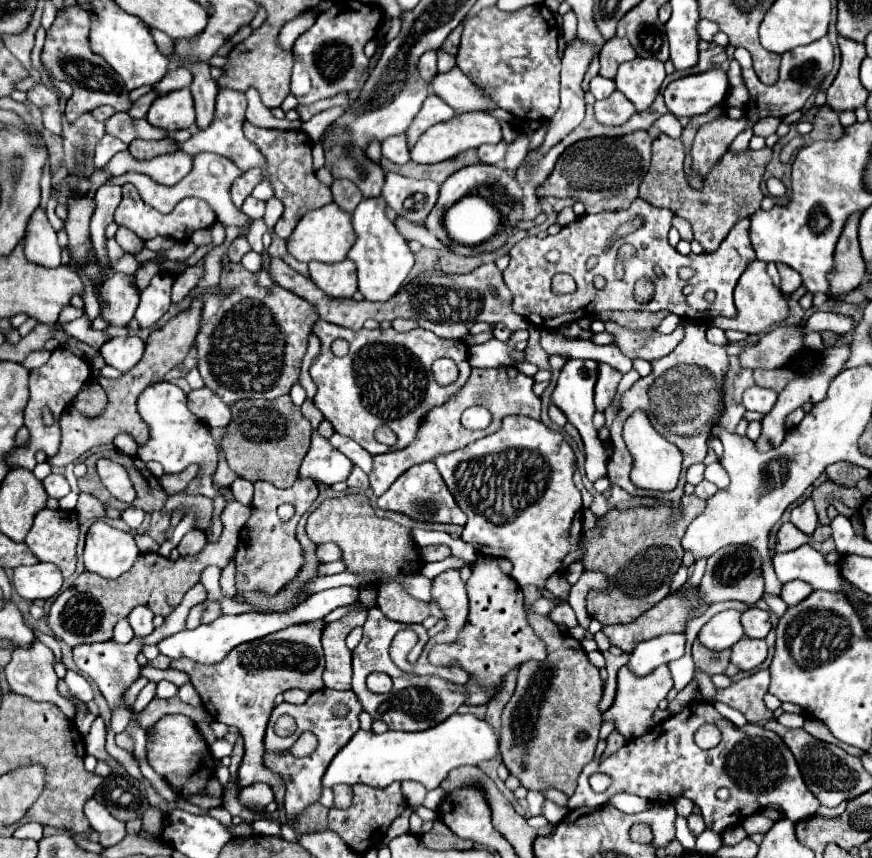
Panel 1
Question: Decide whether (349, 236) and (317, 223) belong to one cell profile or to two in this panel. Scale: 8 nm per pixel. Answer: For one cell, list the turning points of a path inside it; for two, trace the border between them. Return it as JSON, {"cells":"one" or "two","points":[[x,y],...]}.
{"cells":"one","points":[[333,233]]}

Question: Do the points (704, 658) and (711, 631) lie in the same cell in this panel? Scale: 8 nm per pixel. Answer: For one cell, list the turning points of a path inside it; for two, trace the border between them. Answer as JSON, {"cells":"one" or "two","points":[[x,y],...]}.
{"cells":"two","points":[[695,639],[699,640],[705,647],[707,647],[707,649],[710,649],[711,651],[724,652],[726,650],[730,650]]}

